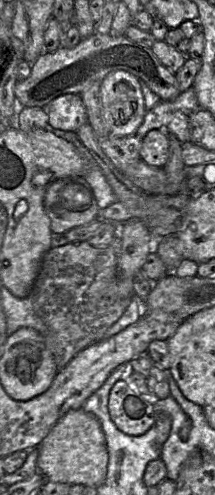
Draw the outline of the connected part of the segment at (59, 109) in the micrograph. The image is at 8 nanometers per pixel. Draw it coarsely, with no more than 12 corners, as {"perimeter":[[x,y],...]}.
{"perimeter":[[80,94],[47,106],[48,127],[77,132],[87,122]]}

